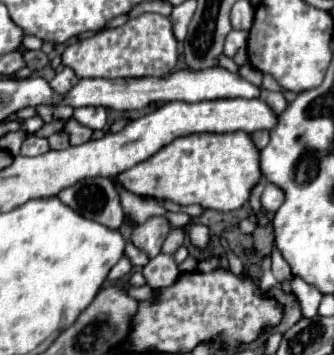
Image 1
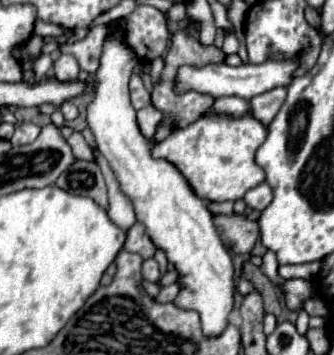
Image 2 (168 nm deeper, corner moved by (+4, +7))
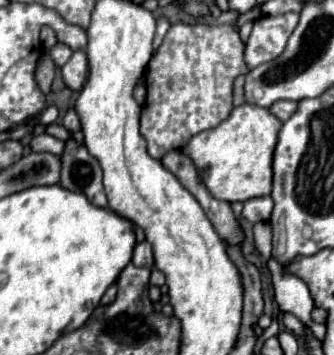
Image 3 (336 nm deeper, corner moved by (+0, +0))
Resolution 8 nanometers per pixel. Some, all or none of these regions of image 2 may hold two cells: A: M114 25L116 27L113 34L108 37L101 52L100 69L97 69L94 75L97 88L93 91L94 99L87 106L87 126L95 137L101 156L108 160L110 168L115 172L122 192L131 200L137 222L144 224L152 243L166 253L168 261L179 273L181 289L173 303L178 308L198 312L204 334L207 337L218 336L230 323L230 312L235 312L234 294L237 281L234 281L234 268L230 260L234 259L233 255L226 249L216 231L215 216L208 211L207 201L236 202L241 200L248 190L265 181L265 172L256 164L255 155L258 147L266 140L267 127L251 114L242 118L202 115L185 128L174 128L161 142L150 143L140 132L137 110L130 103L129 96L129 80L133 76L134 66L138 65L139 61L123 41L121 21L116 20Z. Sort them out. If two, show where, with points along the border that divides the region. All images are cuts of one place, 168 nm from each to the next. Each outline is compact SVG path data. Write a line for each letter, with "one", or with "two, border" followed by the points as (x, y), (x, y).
A: two, border (153, 143), (150, 153), (155, 158), (169, 161), (185, 179), (189, 187), (206, 201)

